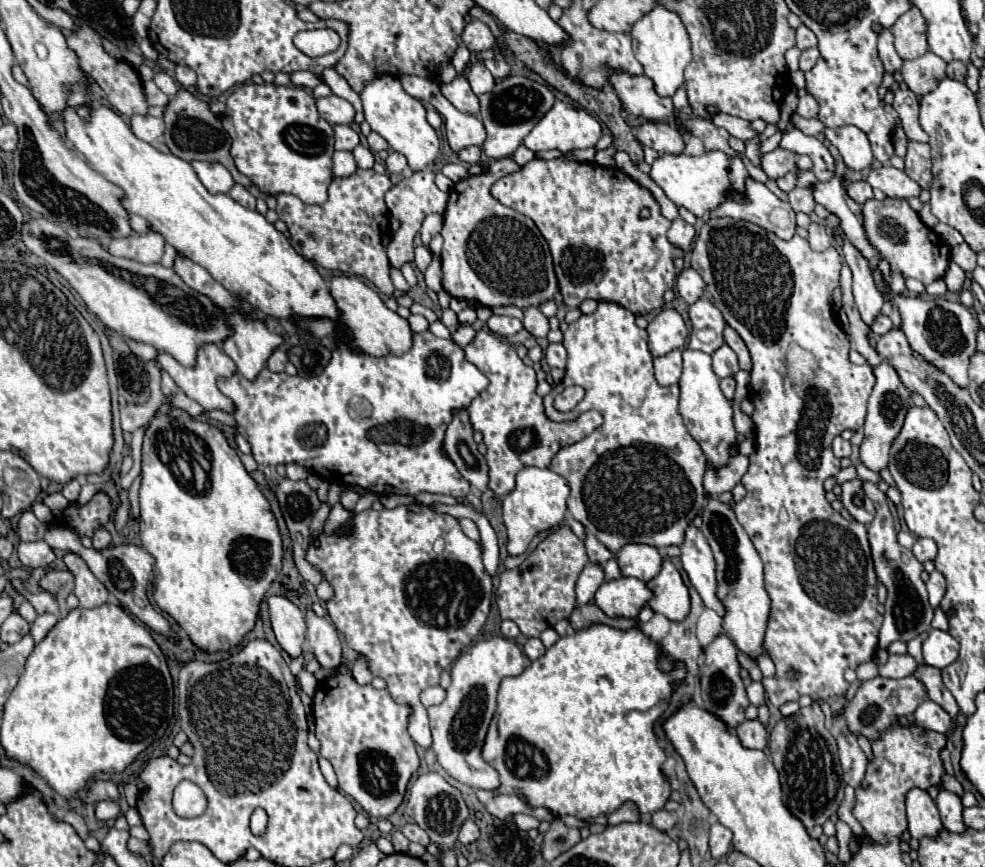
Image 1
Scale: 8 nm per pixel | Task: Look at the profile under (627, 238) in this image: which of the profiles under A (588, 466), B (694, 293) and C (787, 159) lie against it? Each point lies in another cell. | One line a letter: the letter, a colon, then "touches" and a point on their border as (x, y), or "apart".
A: touches (619, 305)
B: touches (675, 279)
C: apart

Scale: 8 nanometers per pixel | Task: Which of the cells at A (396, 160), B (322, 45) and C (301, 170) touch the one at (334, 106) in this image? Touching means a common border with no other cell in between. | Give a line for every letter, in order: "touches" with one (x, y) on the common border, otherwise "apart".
A: apart
B: apart
C: touches (320, 113)

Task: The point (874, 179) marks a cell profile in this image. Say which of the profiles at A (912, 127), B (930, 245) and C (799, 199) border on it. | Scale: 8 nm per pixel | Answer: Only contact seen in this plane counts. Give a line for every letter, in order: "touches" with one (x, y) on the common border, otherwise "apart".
A: apart
B: touches (897, 197)
C: apart

